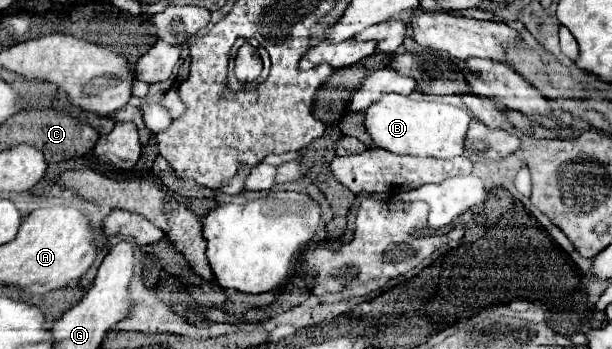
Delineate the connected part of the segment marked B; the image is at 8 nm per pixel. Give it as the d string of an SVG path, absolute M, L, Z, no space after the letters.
M385 94L379 102L365 110L365 128L379 148L395 154L455 158L465 152L465 134L471 124L471 116L457 106L429 100L411 100L399 94Z

